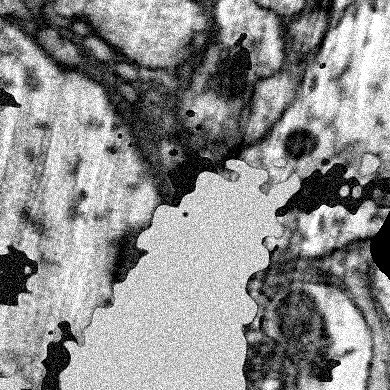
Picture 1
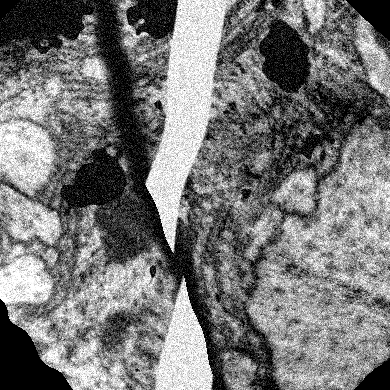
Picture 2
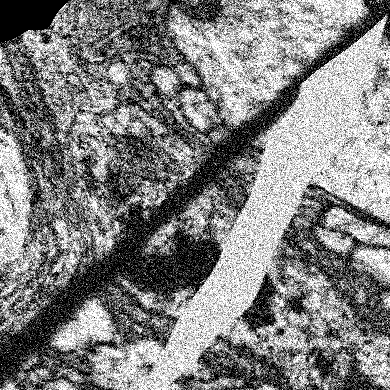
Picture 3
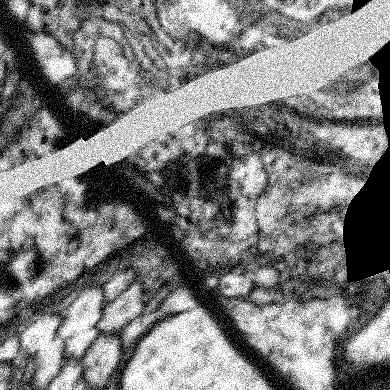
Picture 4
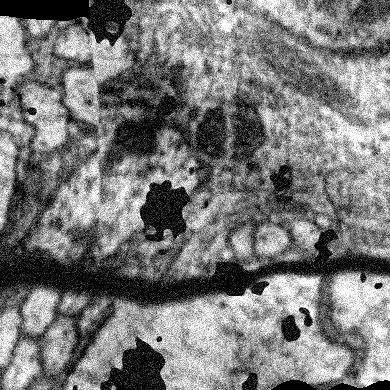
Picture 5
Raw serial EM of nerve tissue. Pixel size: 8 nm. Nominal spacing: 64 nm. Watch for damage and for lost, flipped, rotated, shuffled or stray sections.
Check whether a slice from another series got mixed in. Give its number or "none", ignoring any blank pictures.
1

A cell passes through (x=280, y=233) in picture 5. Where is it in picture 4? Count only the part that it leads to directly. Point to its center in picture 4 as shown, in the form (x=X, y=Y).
(x=235, y=286)

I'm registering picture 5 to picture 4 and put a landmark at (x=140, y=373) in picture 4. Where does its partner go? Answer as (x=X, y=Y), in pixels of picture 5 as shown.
(x=92, y=376)

